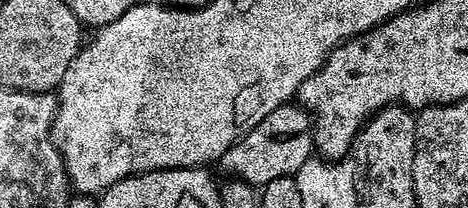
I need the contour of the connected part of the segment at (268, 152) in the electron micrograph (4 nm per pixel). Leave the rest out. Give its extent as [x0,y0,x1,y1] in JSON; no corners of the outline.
[218,103,313,187]

